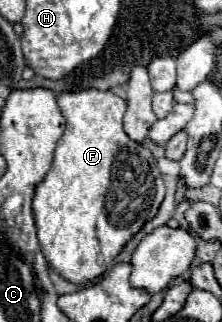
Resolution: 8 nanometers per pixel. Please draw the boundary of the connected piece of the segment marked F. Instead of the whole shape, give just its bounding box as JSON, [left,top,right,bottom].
[34,89,164,283]

